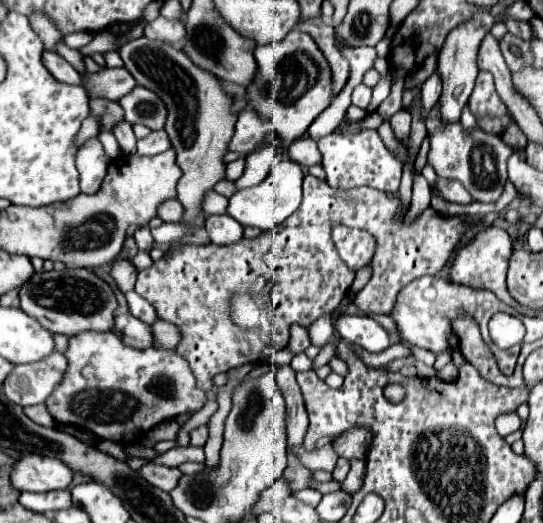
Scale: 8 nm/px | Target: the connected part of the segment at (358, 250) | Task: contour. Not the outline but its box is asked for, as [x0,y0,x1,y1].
[331,224,375,270]

